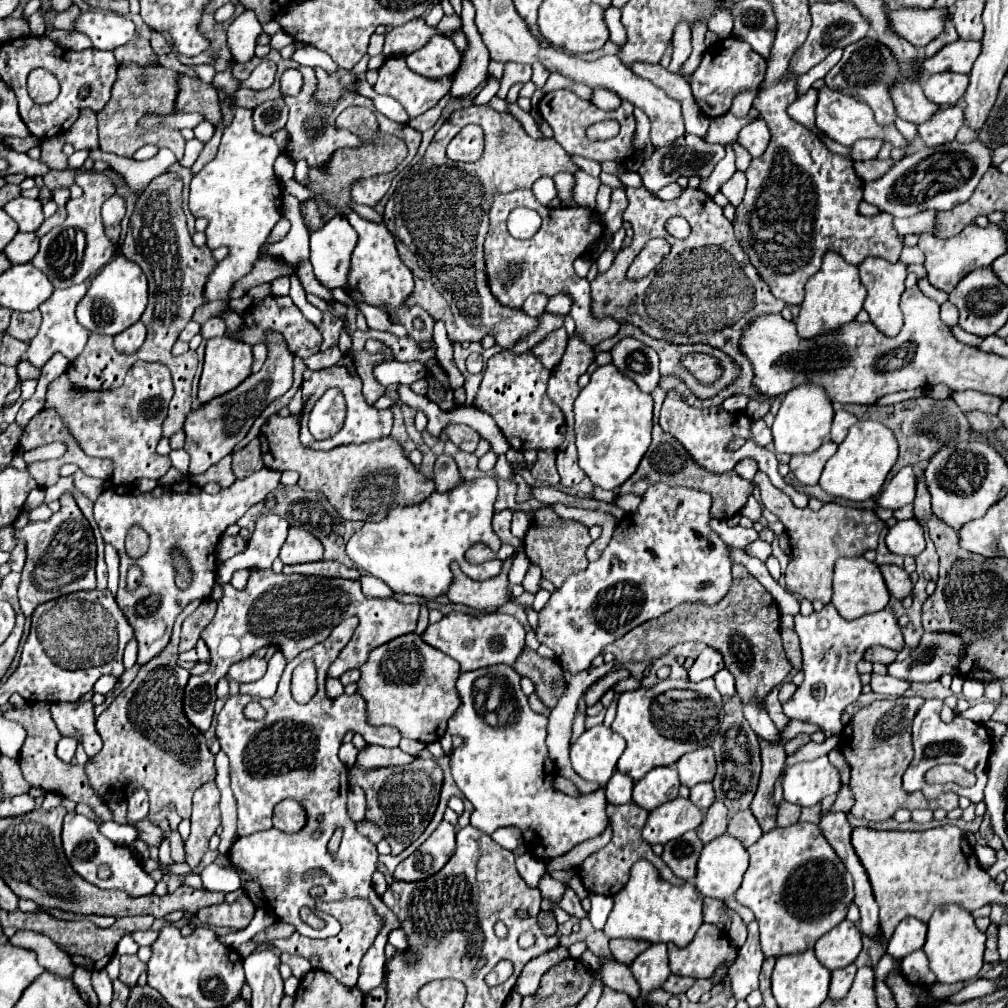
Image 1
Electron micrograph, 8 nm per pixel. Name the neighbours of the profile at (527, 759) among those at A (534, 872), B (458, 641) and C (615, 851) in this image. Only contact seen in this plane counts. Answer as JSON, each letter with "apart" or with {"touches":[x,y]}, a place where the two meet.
{"A":{"touches":[536,857]},"B":{"touches":[487,666]},"C":{"touches":[606,813]}}

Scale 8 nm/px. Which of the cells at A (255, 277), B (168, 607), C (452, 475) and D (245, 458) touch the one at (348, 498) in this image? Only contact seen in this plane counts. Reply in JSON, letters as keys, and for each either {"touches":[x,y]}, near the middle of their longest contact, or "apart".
{"A":"apart","B":{"touches":[273,469]},"C":{"touches":[434,484]},"D":{"touches":[260,452]}}

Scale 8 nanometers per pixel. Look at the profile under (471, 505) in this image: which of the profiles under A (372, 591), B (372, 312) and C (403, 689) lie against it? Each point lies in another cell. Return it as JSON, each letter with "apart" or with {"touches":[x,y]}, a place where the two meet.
{"A":{"touches":[379,579]},"B":"apart","C":"apart"}

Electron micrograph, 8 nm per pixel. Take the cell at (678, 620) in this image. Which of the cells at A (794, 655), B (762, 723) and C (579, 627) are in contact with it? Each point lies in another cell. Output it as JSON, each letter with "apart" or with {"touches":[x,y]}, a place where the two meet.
{"A":{"touches":[784,650]},"B":{"touches":[755,703]},"C":{"touches":[673,608]}}

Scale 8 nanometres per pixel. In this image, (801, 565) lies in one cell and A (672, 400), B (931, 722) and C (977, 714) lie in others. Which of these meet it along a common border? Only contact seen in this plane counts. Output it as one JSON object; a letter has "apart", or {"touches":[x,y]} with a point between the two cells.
{"A":{"touches":[781,490]},"B":"apart","C":"apart"}

